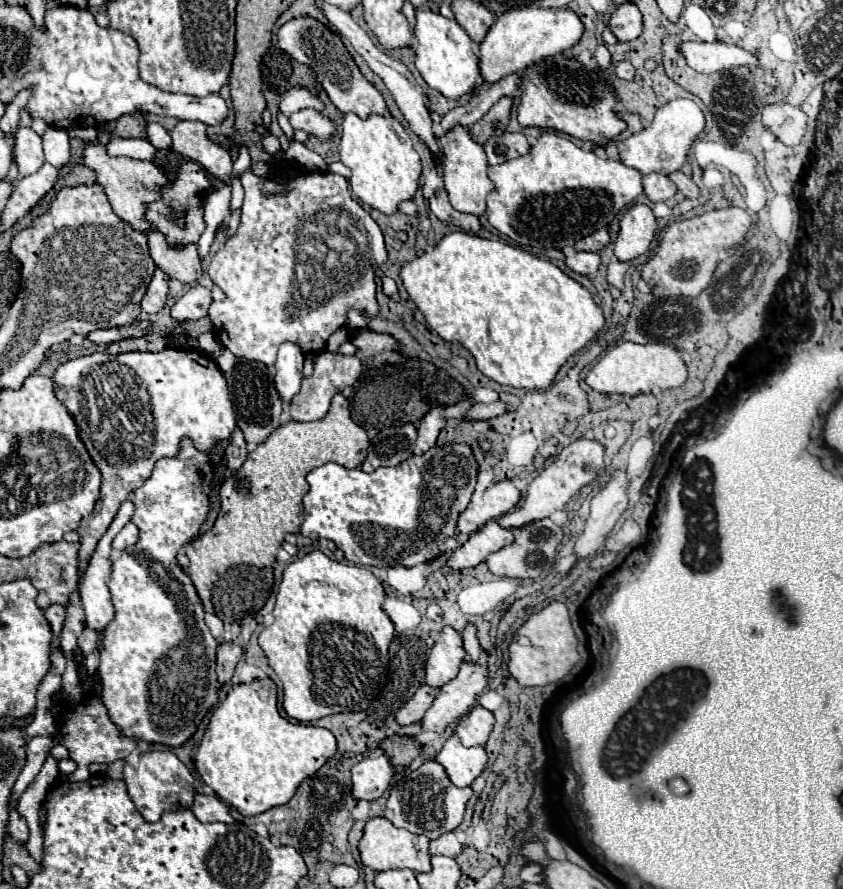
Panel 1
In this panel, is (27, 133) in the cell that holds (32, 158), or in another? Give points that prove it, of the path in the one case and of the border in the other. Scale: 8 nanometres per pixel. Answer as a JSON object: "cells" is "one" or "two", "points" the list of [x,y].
{"cells":"one","points":[[27,149]]}

